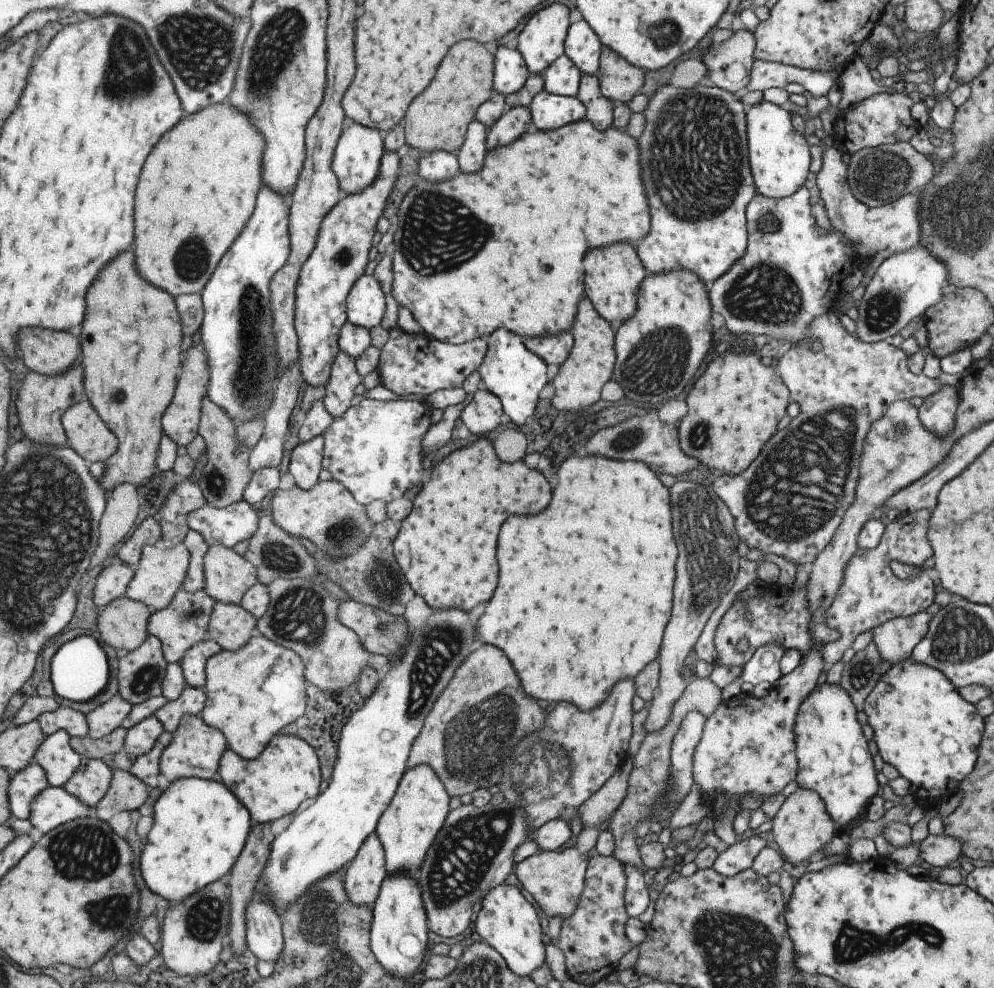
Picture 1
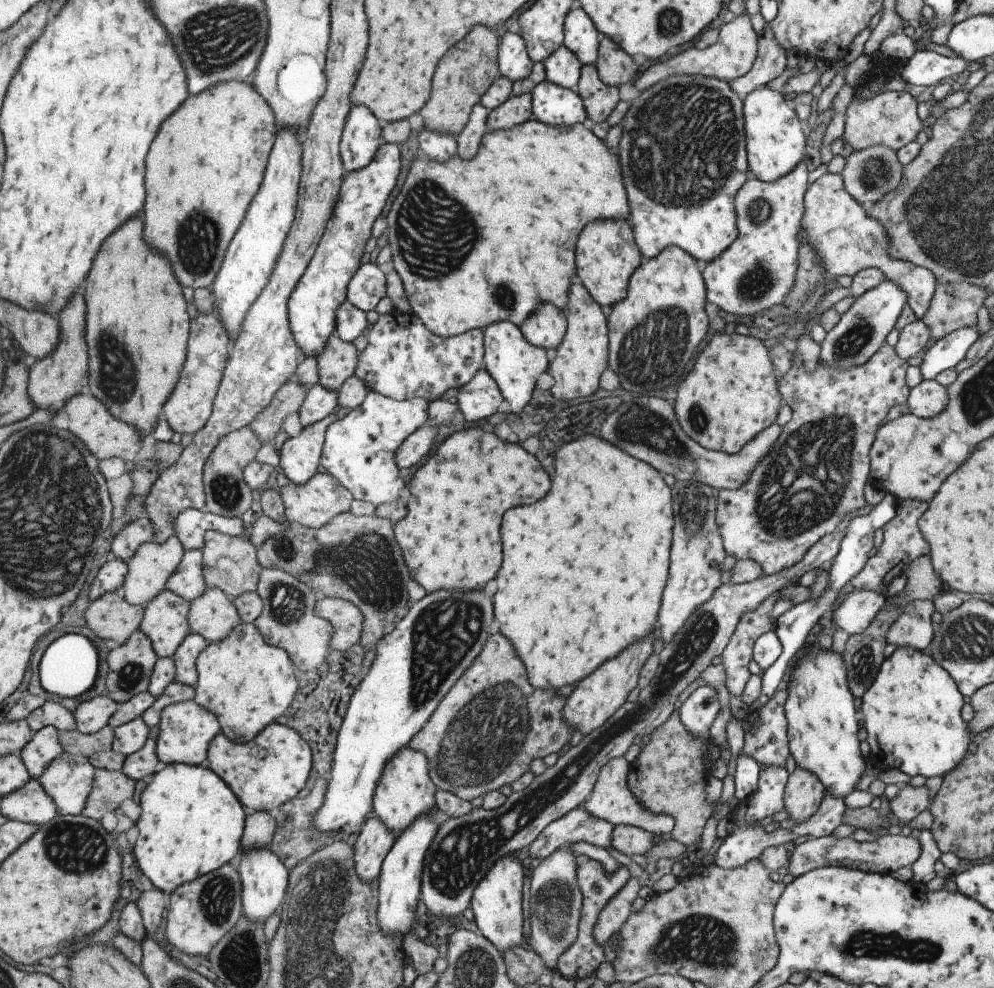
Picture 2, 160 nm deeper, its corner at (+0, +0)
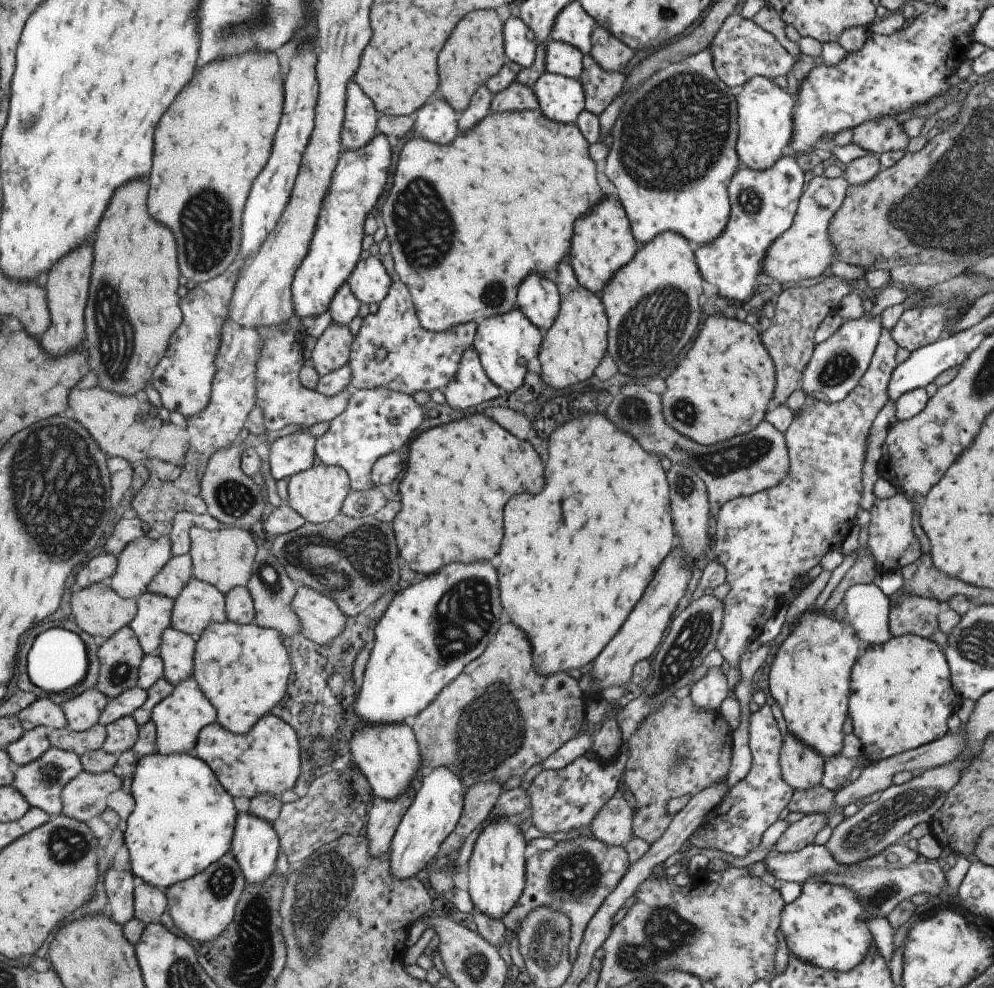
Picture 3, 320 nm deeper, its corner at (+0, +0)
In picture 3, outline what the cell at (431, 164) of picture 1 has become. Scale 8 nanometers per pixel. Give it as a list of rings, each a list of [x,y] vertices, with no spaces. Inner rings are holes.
[[[433,100],[417,110],[412,130],[424,139],[437,144],[447,144],[455,138],[455,112],[449,110],[445,100]]]

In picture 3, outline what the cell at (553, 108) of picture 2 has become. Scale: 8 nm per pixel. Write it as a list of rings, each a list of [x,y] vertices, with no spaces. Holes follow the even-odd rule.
[[[543,71],[531,87],[539,110],[549,120],[574,123],[584,109],[584,92],[578,79]]]

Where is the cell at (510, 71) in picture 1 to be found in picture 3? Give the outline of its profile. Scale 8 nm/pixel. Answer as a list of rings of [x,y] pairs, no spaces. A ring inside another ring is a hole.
[[[509,15],[509,18],[502,24],[503,48],[507,60],[517,63],[520,68],[531,66],[536,51],[536,40],[532,30],[518,17]]]

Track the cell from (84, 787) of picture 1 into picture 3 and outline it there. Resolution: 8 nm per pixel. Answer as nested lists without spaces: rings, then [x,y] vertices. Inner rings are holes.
[[[50,746],[39,758],[15,768],[16,775],[11,786],[23,792],[31,807],[37,807],[49,816],[55,816],[61,810],[60,792],[63,785],[82,770],[78,755]]]

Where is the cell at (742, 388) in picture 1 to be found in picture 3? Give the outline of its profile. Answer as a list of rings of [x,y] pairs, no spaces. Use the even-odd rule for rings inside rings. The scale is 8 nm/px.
[[[713,314],[713,316],[709,316],[709,318],[703,322],[701,330],[697,332],[697,336],[695,336],[695,340],[693,340],[691,350],[679,360],[679,364],[673,368],[673,372],[665,378],[665,388],[667,388],[667,390],[659,395],[663,420],[675,430],[675,432],[682,434],[685,438],[688,438],[697,444],[712,445],[721,443],[724,440],[731,439],[734,436],[745,434],[746,432],[753,430],[757,424],[759,424],[759,421],[763,420],[766,414],[765,408],[767,408],[767,402],[769,402],[769,399],[772,397],[775,386],[774,382],[774,363],[771,358],[769,358],[769,354],[765,352],[763,344],[759,342],[757,332],[755,332],[749,324],[745,324],[745,322],[741,322],[741,320],[735,320],[735,318],[723,318],[723,316],[719,316],[719,314]]]

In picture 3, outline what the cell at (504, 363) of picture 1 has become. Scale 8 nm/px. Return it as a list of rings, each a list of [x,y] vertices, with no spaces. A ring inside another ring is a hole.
[[[515,306],[510,311],[490,316],[476,324],[475,334],[471,346],[476,350],[483,367],[483,372],[491,382],[498,386],[500,390],[514,391],[522,382],[526,375],[527,361],[536,356],[541,344],[543,331],[539,330],[534,324]]]

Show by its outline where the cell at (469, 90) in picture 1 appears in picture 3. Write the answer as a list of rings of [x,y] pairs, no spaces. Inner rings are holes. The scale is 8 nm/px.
[[[475,10],[455,24],[451,36],[437,56],[439,98],[447,100],[453,110],[463,110],[475,89],[493,76],[507,61],[503,48],[502,23],[493,10]]]

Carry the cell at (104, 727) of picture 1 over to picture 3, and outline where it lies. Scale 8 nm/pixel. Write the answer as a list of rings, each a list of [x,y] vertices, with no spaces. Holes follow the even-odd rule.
[[[86,689],[61,703],[67,728],[82,731],[98,722],[99,713],[108,698],[97,689]]]

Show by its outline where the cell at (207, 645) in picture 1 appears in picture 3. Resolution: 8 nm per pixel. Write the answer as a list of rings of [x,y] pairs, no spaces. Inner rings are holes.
[[[169,626],[159,639],[155,654],[162,662],[162,677],[169,684],[177,684],[191,676],[195,639]]]

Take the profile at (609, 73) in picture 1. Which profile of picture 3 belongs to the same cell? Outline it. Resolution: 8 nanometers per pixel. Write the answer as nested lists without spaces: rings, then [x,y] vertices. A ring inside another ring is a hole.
[[[595,24],[590,34],[590,52],[592,59],[607,72],[618,71],[625,66],[635,50],[617,40],[608,30]]]

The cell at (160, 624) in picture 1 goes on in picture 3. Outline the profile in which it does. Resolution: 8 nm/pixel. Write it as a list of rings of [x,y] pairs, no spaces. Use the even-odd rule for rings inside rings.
[[[143,593],[136,598],[136,613],[127,626],[133,631],[144,654],[156,652],[162,632],[171,626],[173,604],[174,599],[151,593]]]

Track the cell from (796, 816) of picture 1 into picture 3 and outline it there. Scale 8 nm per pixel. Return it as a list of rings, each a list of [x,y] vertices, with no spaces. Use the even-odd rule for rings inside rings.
[[[789,732],[782,736],[778,757],[781,776],[792,790],[814,787],[821,780],[824,760]]]

